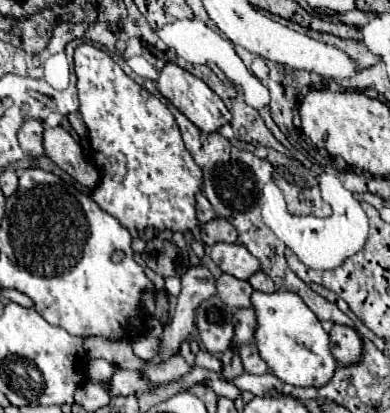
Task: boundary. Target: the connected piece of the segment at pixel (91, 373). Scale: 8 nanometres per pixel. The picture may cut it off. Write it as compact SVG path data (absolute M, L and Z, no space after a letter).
M92 359L88 363L88 379L92 383L104 383L104 381L108 381L114 371L116 369L108 361L104 361L104 359Z

